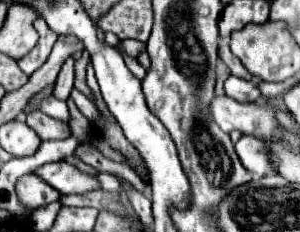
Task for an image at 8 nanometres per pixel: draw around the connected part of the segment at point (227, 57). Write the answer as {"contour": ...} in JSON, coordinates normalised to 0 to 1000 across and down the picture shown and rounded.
{"contour":[[[733,181],[733,224],[727,224],[727,241],[740,250],[740,267],[767,293],[767,310],[773,310],[780,328],[800,328],[800,336],[820,336],[820,345],[833,345],[833,336],[840,336],[840,319],[813,302],[807,267],[800,267],[773,224],[767,224],[760,181]]]}

